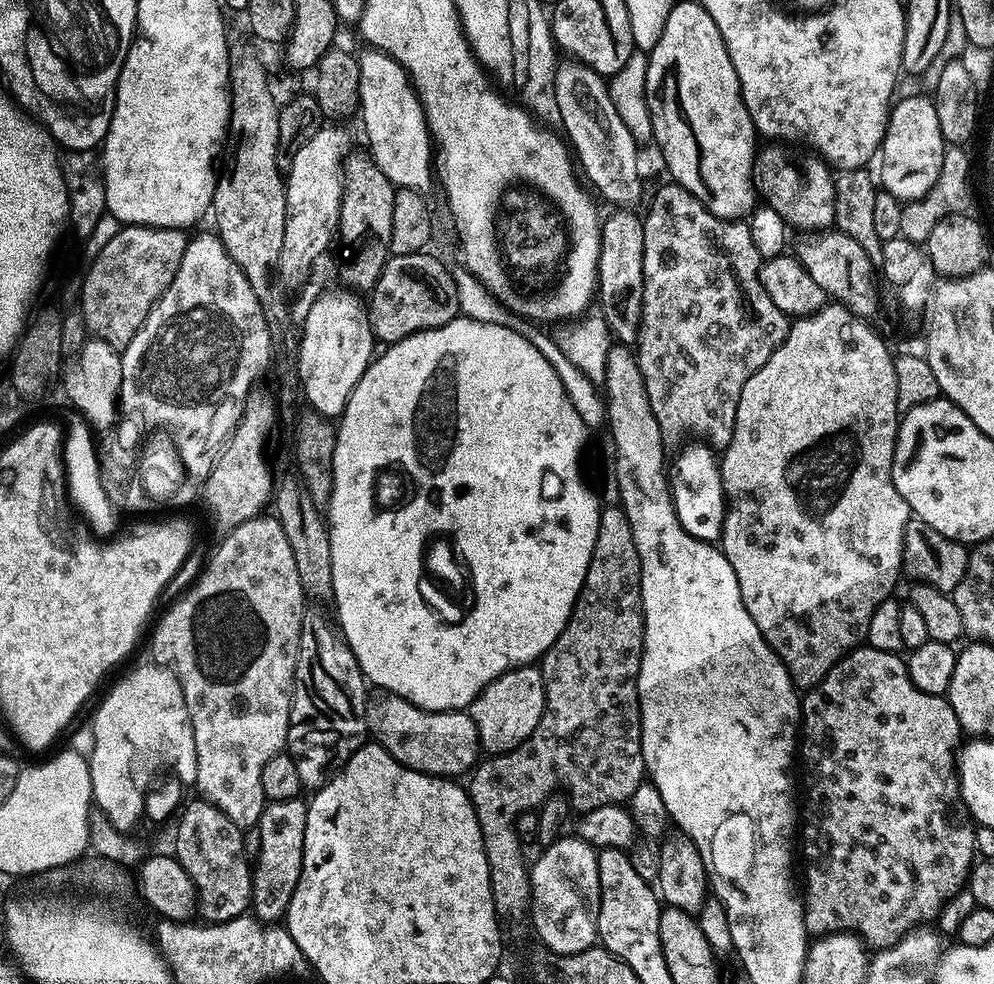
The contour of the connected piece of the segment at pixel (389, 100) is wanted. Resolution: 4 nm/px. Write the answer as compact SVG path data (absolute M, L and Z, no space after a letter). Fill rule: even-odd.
M375 50L364 51L368 52L358 56L361 68L358 119L364 123L364 132L368 135L367 151L378 170L382 170L397 189L409 188L428 194L432 178L434 182L434 140L428 131L420 97L416 95L408 71L393 56Z

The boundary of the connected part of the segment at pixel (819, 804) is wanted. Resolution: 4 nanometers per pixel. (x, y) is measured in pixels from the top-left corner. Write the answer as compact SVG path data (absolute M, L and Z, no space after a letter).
M857 646L852 649L848 655L842 657L837 664L822 678L822 682L816 685L803 697L802 700L802 756L804 752L804 764L808 767L808 801L805 802L804 808L808 811L808 825L804 828L804 876L808 879L808 885L803 885L802 899L804 901L804 926L806 930L816 938L825 934L833 934L835 932L850 932L860 937L869 949L879 950L890 947L892 944L898 943L908 932L919 929L921 926L928 926L939 917L943 911L945 904L952 899L957 892L965 887L966 881L972 871L972 865L977 859L976 851L976 829L977 825L973 821L973 816L968 812L967 804L963 800L960 792L960 777L957 771L958 752L961 747L962 729L958 718L954 714L954 710L950 706L950 702L944 696L935 696L934 694L926 694L922 690L918 690L918 686L912 684L912 679L908 673L908 665L895 652L887 652L886 650L878 650L867 646Z

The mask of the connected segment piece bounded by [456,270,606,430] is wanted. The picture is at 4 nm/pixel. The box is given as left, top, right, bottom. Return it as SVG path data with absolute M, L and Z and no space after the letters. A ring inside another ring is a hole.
M464 270L456 276L456 285L459 290L460 311L463 315L474 318L478 322L490 322L498 326L506 326L510 330L514 330L518 334L522 334L522 338L526 338L534 347L542 354L542 358L546 358L560 378L566 390L568 397L574 402L574 408L578 410L578 418L582 418L585 429L592 430L605 421L606 404L602 399L601 393L598 391L597 385L588 380L584 374L572 362L570 358L566 358L566 354L562 354L562 350L556 345L555 339L550 335L547 336L543 332L541 325L531 318L519 316L518 313L510 311L502 302L498 302L498 298L487 295L482 291L480 279L473 276L471 272Z

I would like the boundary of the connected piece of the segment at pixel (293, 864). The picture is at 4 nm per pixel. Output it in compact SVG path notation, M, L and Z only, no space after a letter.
M300 798L265 803L259 823L261 830L260 853L254 857L254 867L252 868L250 908L257 920L280 922L287 917L290 898L298 886L298 878L302 870L307 813L308 805Z

